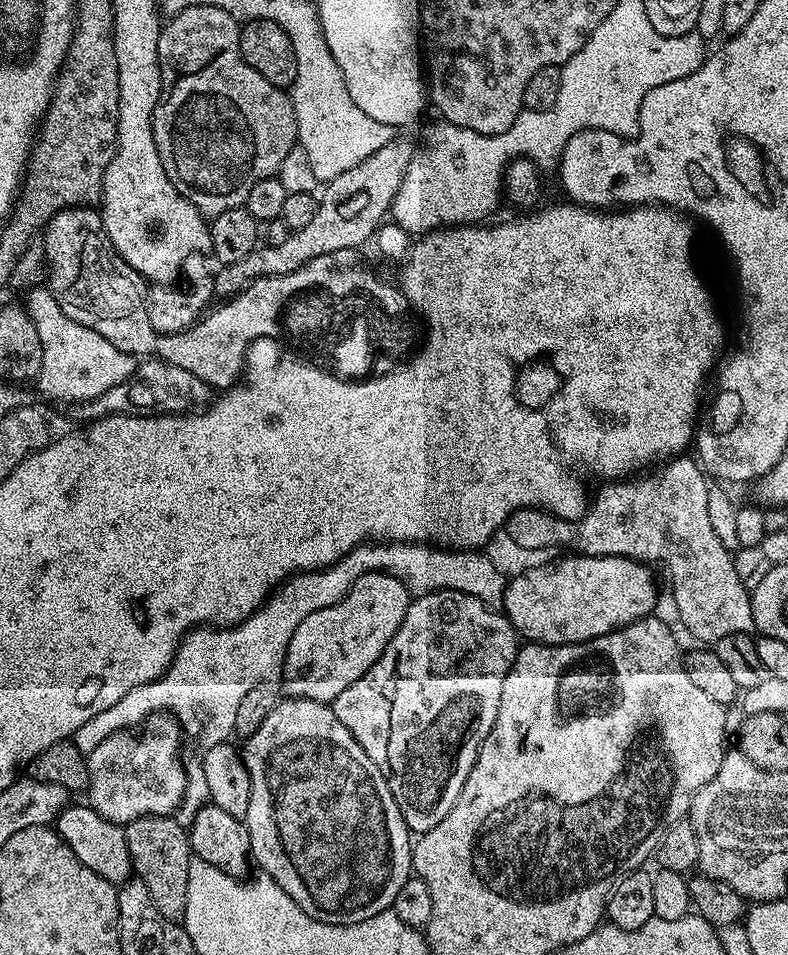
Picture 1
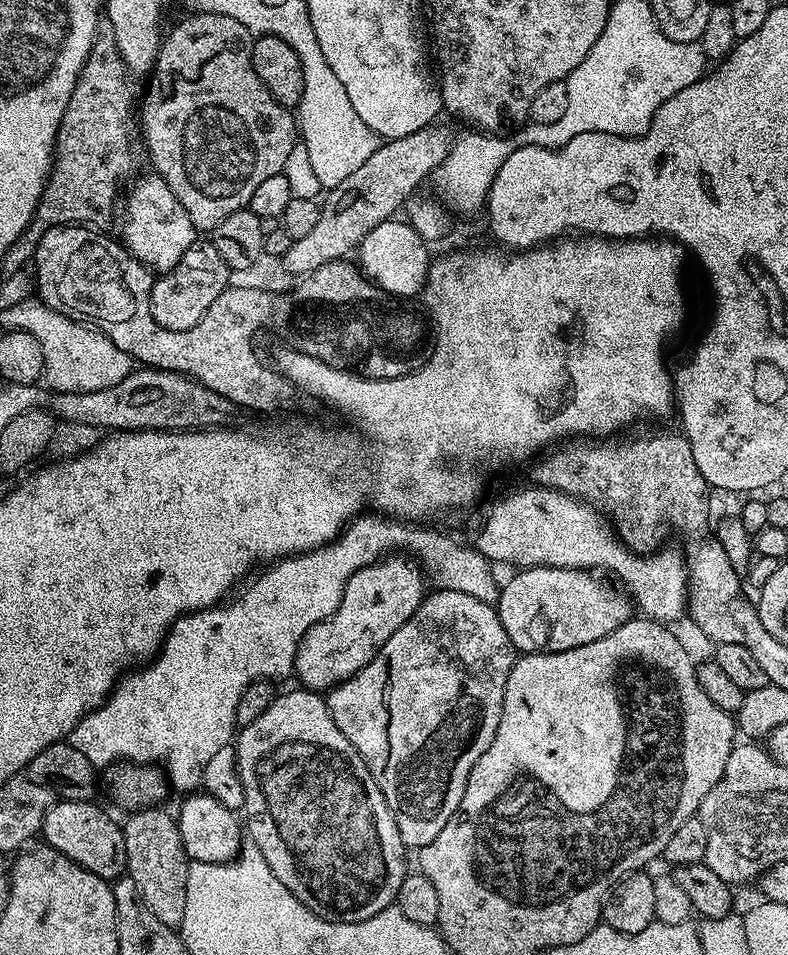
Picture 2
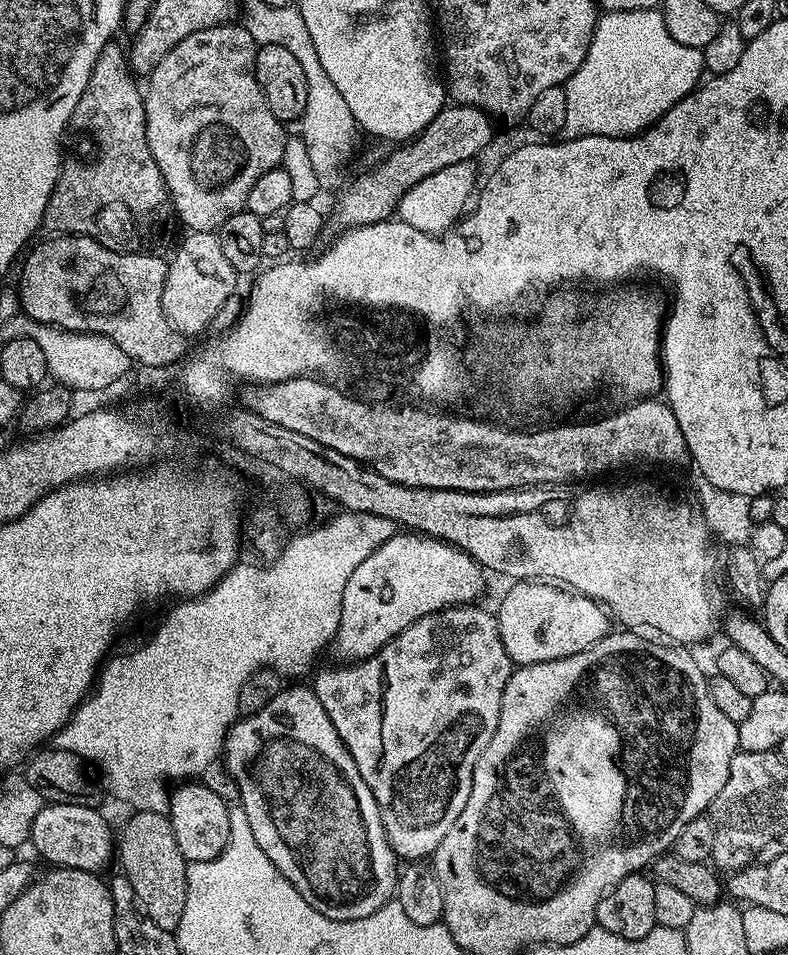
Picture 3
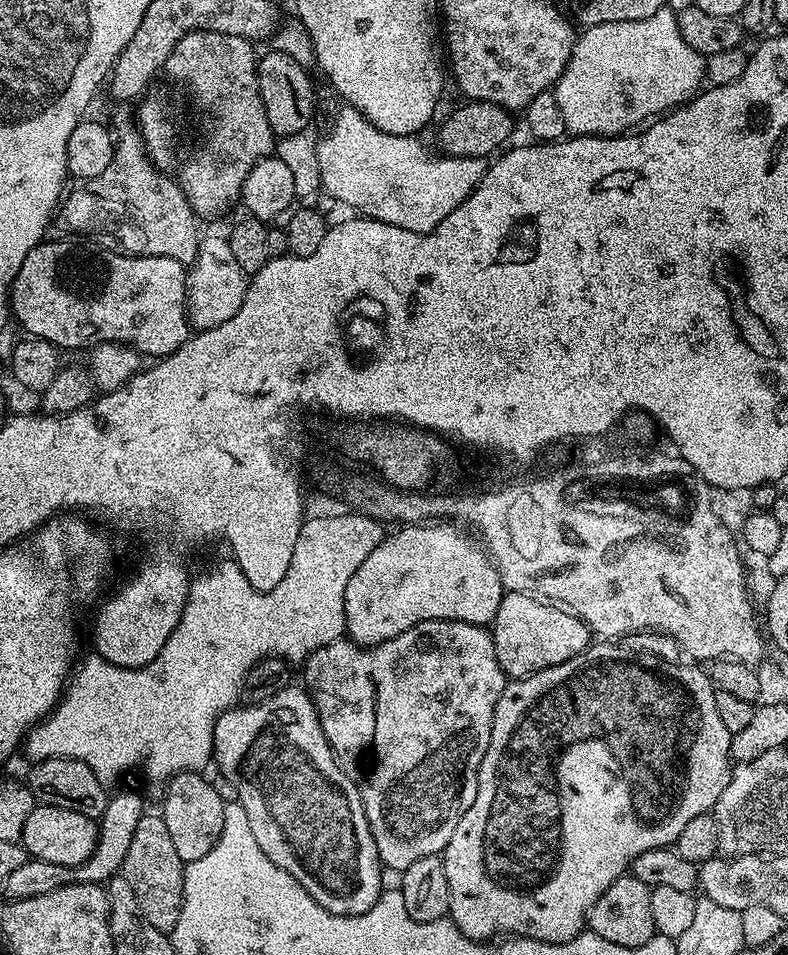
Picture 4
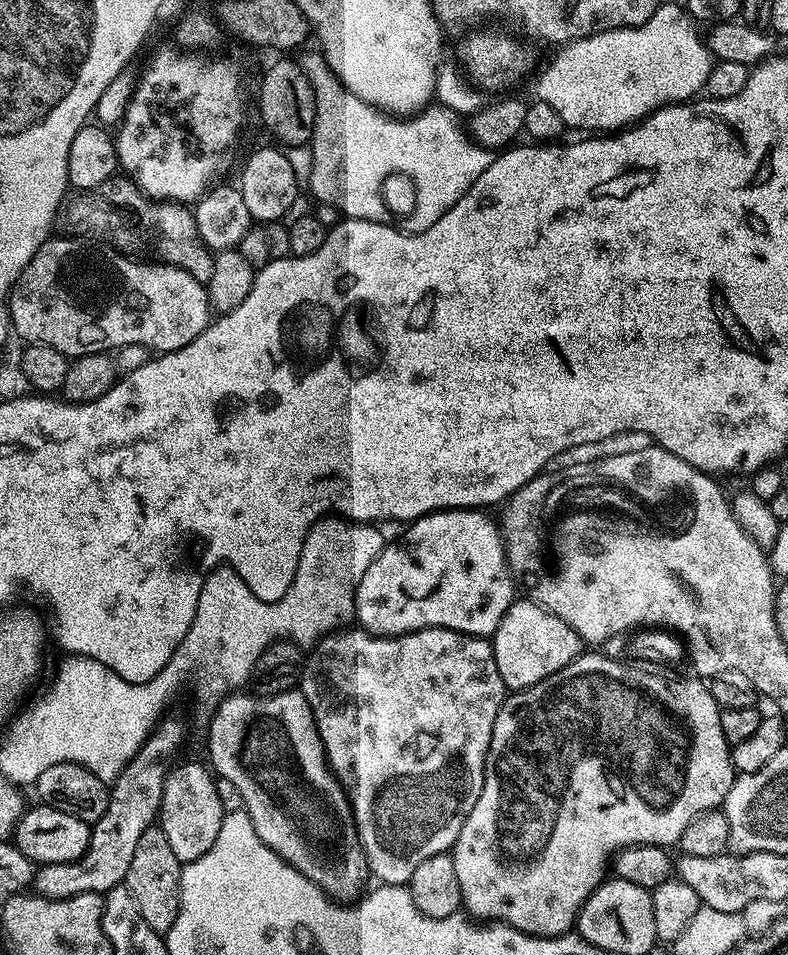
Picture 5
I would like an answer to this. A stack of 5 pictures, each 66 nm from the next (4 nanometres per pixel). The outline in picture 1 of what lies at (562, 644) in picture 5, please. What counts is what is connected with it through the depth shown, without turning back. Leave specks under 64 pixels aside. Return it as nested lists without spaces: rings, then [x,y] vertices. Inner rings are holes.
[[[579,554],[565,556],[568,556],[565,560],[556,560],[553,564],[540,564],[537,568],[528,568],[525,572],[518,573],[513,580],[511,577],[507,581],[504,589],[504,607],[502,611],[525,641],[537,644],[581,644],[587,640],[598,638],[607,632],[615,632],[616,629],[624,628],[635,620],[642,620],[653,611],[652,607],[656,604],[656,580],[652,577],[653,569],[649,565],[639,560],[628,560],[625,556],[582,556]]]

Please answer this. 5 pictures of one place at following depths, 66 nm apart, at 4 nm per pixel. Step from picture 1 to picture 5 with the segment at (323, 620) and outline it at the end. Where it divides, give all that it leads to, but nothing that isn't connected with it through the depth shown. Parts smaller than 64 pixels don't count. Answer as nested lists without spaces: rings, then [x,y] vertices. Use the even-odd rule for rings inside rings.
[[[458,508],[429,512],[413,520],[400,540],[377,551],[374,562],[362,574],[356,587],[354,620],[371,636],[404,636],[419,628],[449,628],[471,636],[491,637],[512,604],[514,577],[509,572],[501,529],[483,511]]]

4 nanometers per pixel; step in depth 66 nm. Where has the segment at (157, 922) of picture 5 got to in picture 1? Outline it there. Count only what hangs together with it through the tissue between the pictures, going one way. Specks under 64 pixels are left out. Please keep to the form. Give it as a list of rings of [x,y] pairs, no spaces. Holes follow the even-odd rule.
[[[143,816],[131,820],[124,828],[126,846],[130,846],[130,862],[135,879],[150,890],[158,914],[167,920],[183,921],[186,910],[186,886],[190,878],[190,862],[194,858],[192,843],[188,840],[189,829],[184,828],[172,816]]]

